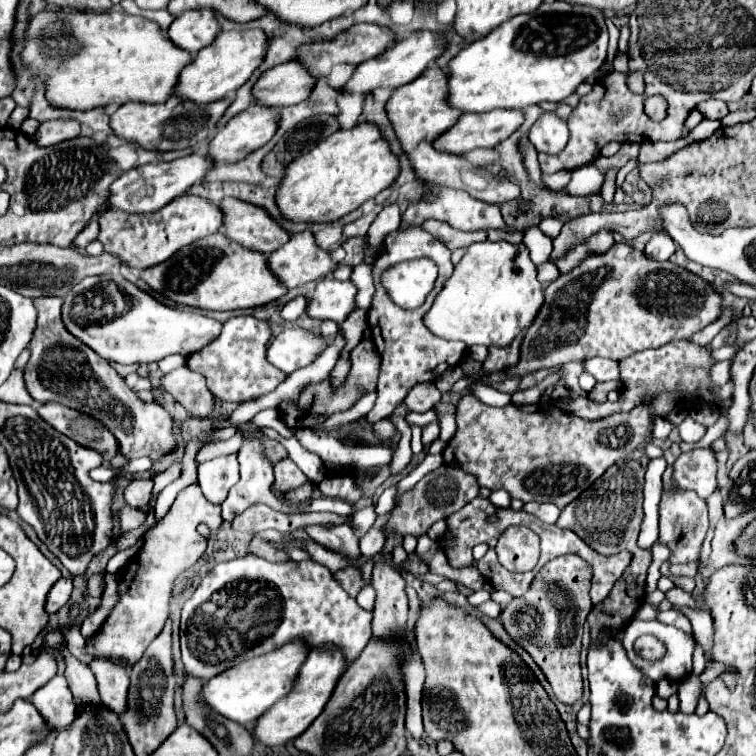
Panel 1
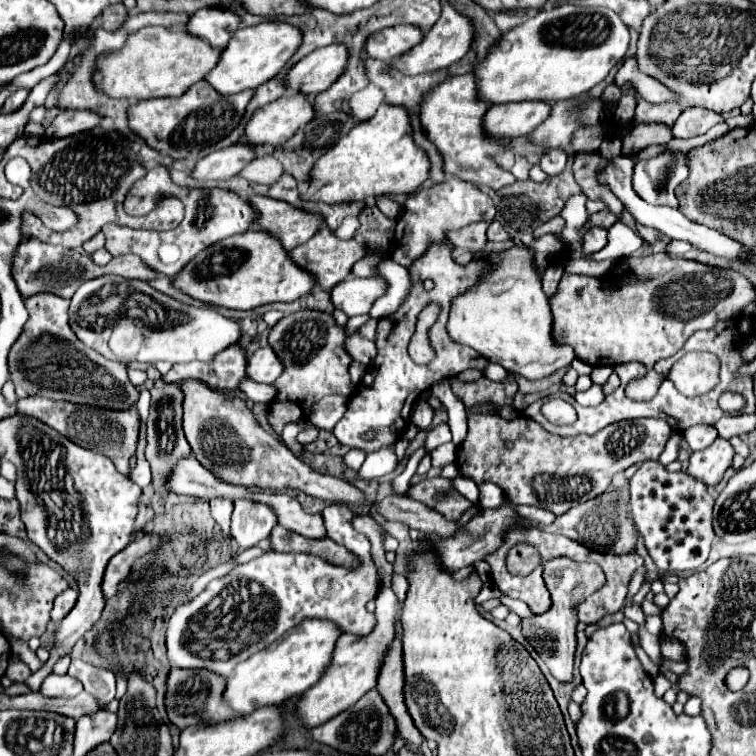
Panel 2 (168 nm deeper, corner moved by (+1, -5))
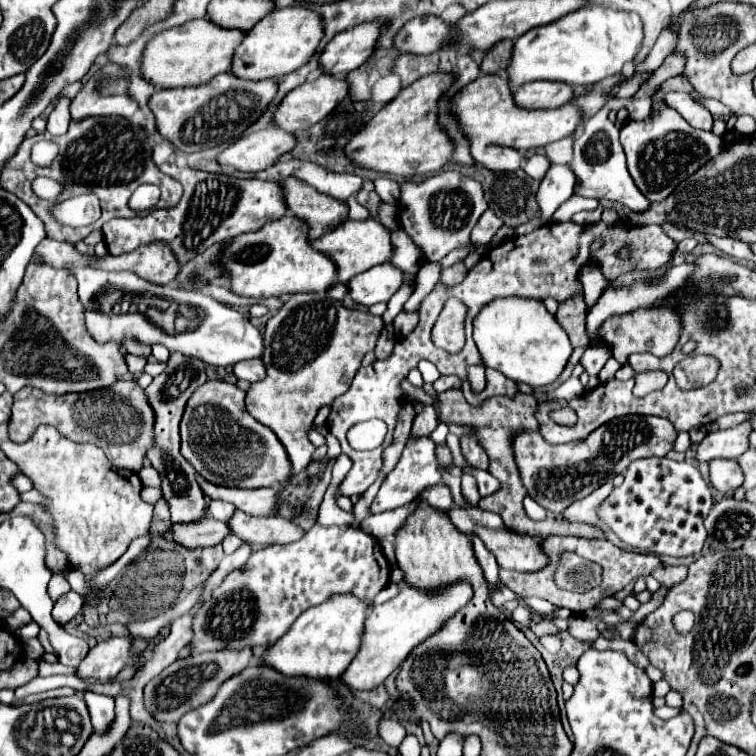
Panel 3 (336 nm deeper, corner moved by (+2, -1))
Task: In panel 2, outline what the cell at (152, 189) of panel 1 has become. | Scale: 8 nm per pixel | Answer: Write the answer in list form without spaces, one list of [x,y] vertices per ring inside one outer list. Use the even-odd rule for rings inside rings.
[[[236,143],[200,159],[192,171],[192,177],[202,181],[230,179],[230,177],[236,177],[254,157],[256,157],[256,145]]]

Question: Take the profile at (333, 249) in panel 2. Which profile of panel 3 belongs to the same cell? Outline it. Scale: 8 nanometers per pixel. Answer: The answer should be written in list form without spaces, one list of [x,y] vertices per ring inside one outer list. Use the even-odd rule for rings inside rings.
[[[347,219],[337,229],[329,231],[325,237],[319,237],[319,239],[311,241],[311,247],[315,247],[317,251],[331,257],[331,261],[335,261],[339,283],[347,283],[353,275],[363,273],[377,263],[385,263],[391,257],[389,231],[375,219],[363,219],[363,221]]]

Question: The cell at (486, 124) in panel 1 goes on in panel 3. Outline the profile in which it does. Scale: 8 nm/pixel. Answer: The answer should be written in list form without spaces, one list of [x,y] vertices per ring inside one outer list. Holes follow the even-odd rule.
[[[533,81],[533,85],[521,85],[521,89],[515,89],[513,99],[517,105],[523,105],[523,109],[557,109],[573,99],[573,87],[565,83]]]

